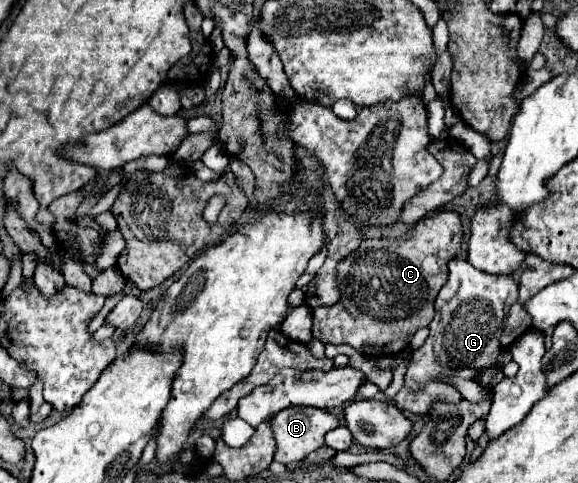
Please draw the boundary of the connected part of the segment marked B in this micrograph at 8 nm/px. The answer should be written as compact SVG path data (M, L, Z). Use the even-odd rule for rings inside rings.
M293 406L293 408L281 410L277 416L273 416L273 432L275 432L275 440L277 440L275 460L285 466L305 460L307 454L311 454L313 450L317 450L325 444L323 442L325 434L337 426L339 426L339 420L329 410L307 408L307 406Z

